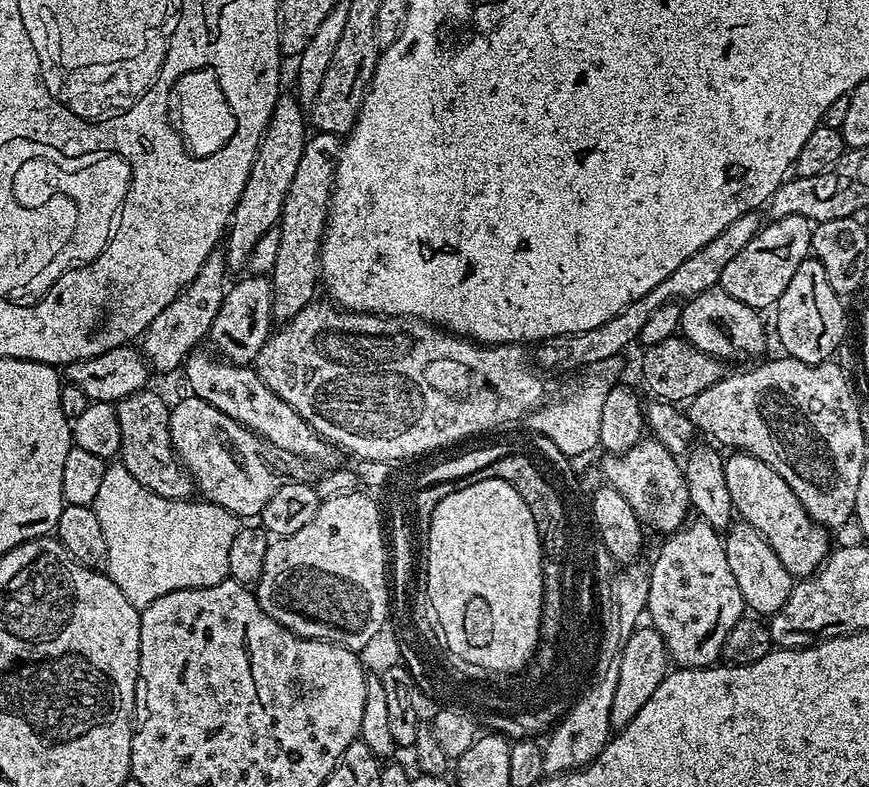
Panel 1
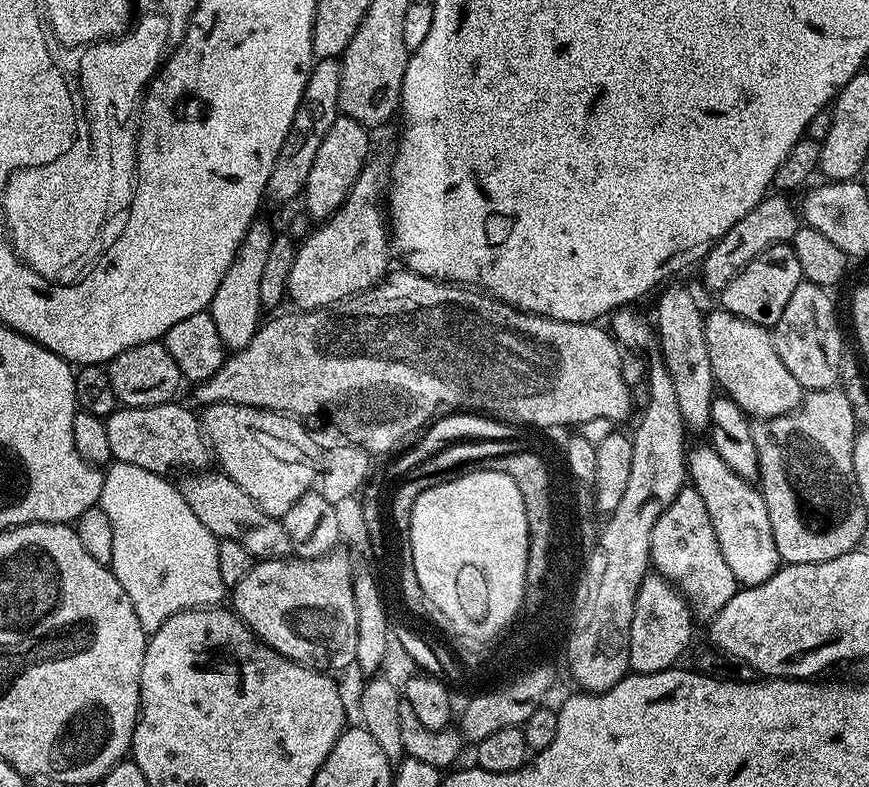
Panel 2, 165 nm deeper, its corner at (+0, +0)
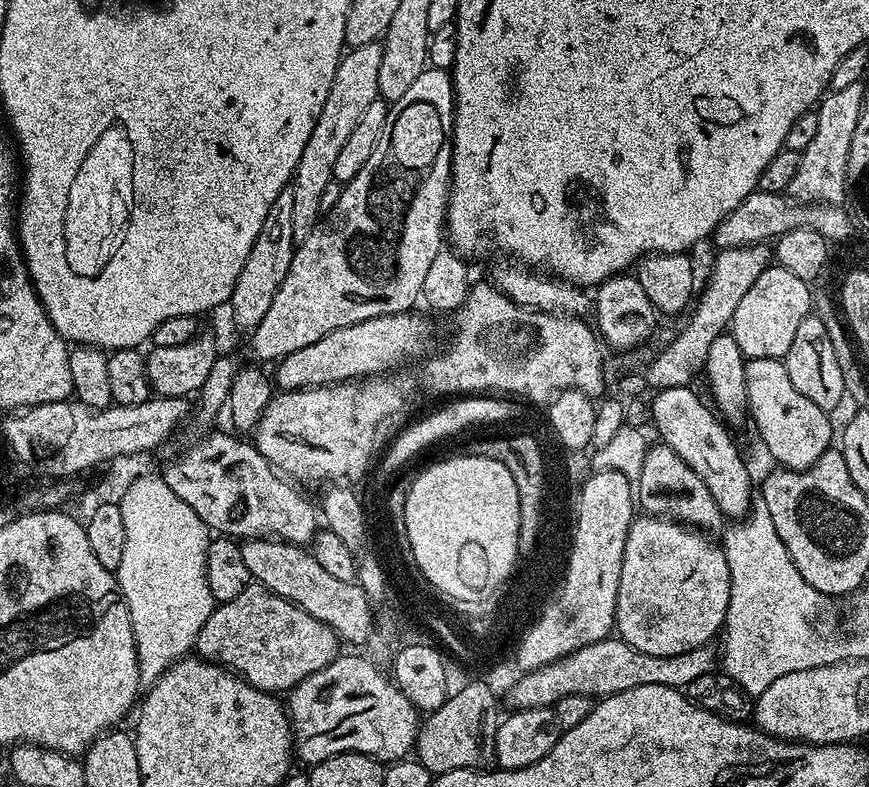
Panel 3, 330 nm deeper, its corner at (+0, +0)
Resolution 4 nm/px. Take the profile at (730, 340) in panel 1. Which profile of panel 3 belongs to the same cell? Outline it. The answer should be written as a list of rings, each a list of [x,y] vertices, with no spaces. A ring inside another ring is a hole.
[[[758,358],[748,360],[744,366],[746,374],[746,394],[748,395],[748,410],[751,423],[756,423],[756,432],[764,443],[764,448],[777,460],[779,467],[784,470],[803,472],[812,465],[822,453],[829,451],[832,440],[832,424],[828,421],[829,413],[825,409],[814,406],[810,398],[798,394],[794,390],[794,382],[790,382],[790,374],[786,370],[783,359],[771,360]]]

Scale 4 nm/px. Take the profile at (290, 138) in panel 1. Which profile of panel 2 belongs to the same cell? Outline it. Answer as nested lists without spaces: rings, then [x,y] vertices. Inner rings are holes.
[[[263,218],[253,220],[234,254],[234,262],[230,262],[222,282],[218,282],[218,290],[214,290],[210,311],[214,318],[214,326],[218,326],[218,338],[222,338],[225,349],[244,348],[250,342],[250,338],[254,338],[257,328],[262,323],[262,274],[265,273],[273,237],[274,230]]]

